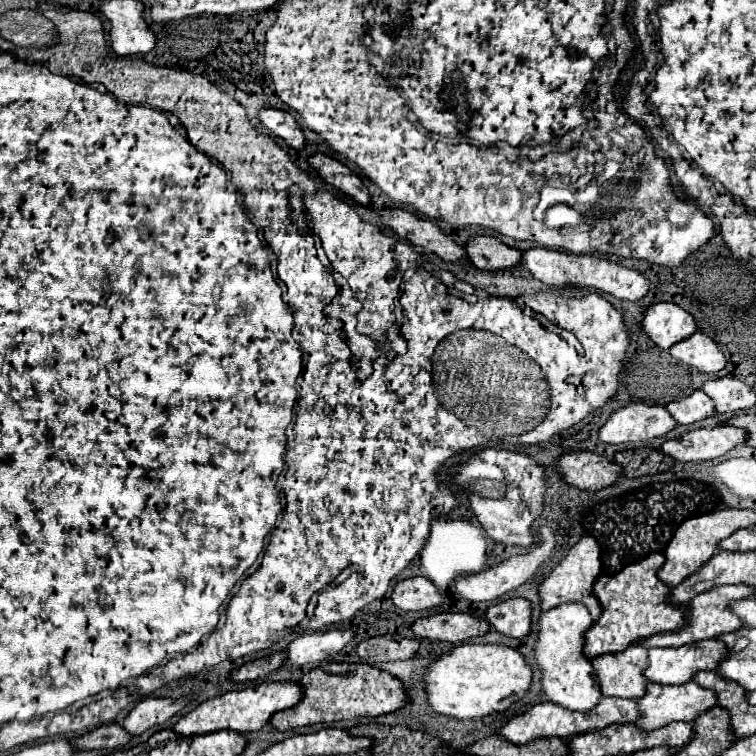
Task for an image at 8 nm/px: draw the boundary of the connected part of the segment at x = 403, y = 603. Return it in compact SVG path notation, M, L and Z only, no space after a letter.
M411 577L395 585L391 601L403 611L425 611L439 605L443 597L427 577Z

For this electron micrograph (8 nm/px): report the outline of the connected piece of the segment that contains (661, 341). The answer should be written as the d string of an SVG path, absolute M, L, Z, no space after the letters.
M653 303L643 311L641 327L661 349L669 349L673 343L689 337L689 333L695 333L695 319L673 303Z

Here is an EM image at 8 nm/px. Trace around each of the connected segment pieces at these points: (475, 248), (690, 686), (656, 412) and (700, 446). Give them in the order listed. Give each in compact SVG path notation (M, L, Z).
M477 235L467 239L465 251L469 261L481 271L507 269L521 259L521 253L517 249L511 249L505 243L501 243L497 237L489 237L489 235Z
M689 681L683 685L659 685L659 683L647 683L645 695L635 699L637 703L637 711L639 717L635 721L635 725L639 729L645 731L653 731L659 729L661 725L669 725L673 721L693 721L693 717L697 717L697 713L703 713L705 709L715 707L715 693L711 689L703 689L697 683Z
M637 401L615 409L599 429L599 439L605 443L649 441L667 435L675 425L665 407Z
M729 425L715 429L693 429L677 439L665 441L659 451L675 461L705 461L725 455L729 449L745 443L745 431Z

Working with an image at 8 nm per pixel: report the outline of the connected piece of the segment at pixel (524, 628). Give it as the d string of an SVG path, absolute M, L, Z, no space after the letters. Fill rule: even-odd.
M521 597L495 603L485 611L485 621L501 635L525 637L531 629L531 605Z

